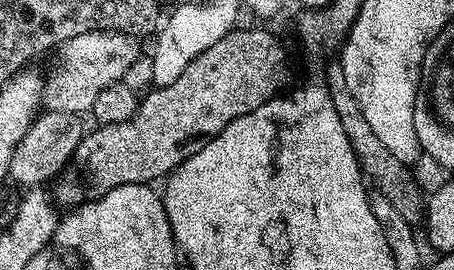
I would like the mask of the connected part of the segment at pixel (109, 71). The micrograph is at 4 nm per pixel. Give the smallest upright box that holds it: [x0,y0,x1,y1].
[43,29,142,115]

